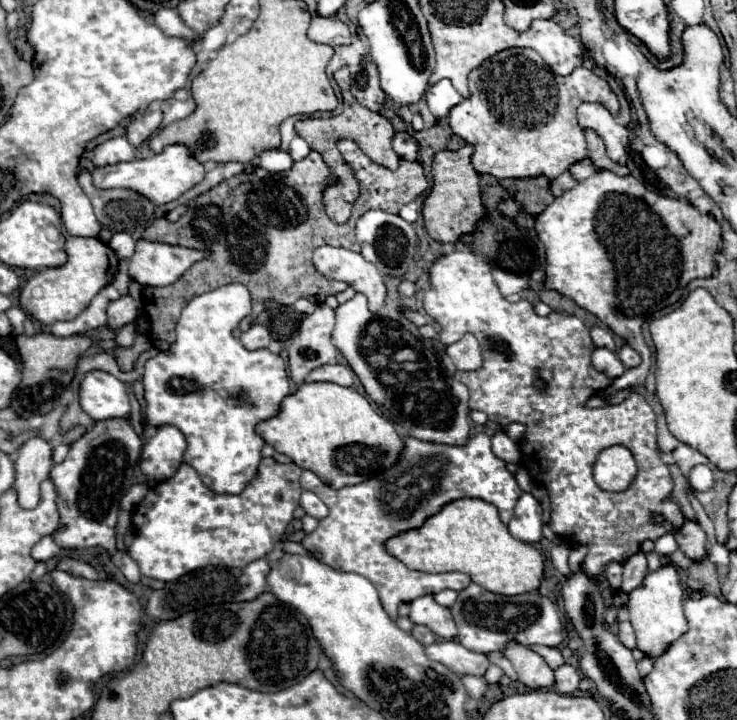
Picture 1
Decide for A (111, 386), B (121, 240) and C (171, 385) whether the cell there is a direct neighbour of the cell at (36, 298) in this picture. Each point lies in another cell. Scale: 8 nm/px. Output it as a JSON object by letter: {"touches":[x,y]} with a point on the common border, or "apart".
{"A":"apart","B":{"touches":[112,250]},"C":"apart"}

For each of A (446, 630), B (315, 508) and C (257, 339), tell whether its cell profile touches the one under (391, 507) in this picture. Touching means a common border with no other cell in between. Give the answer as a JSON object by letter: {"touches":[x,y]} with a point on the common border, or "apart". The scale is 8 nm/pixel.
{"A":{"touches":[421,596]},"B":{"touches":[320,500]},"C":"apart"}

